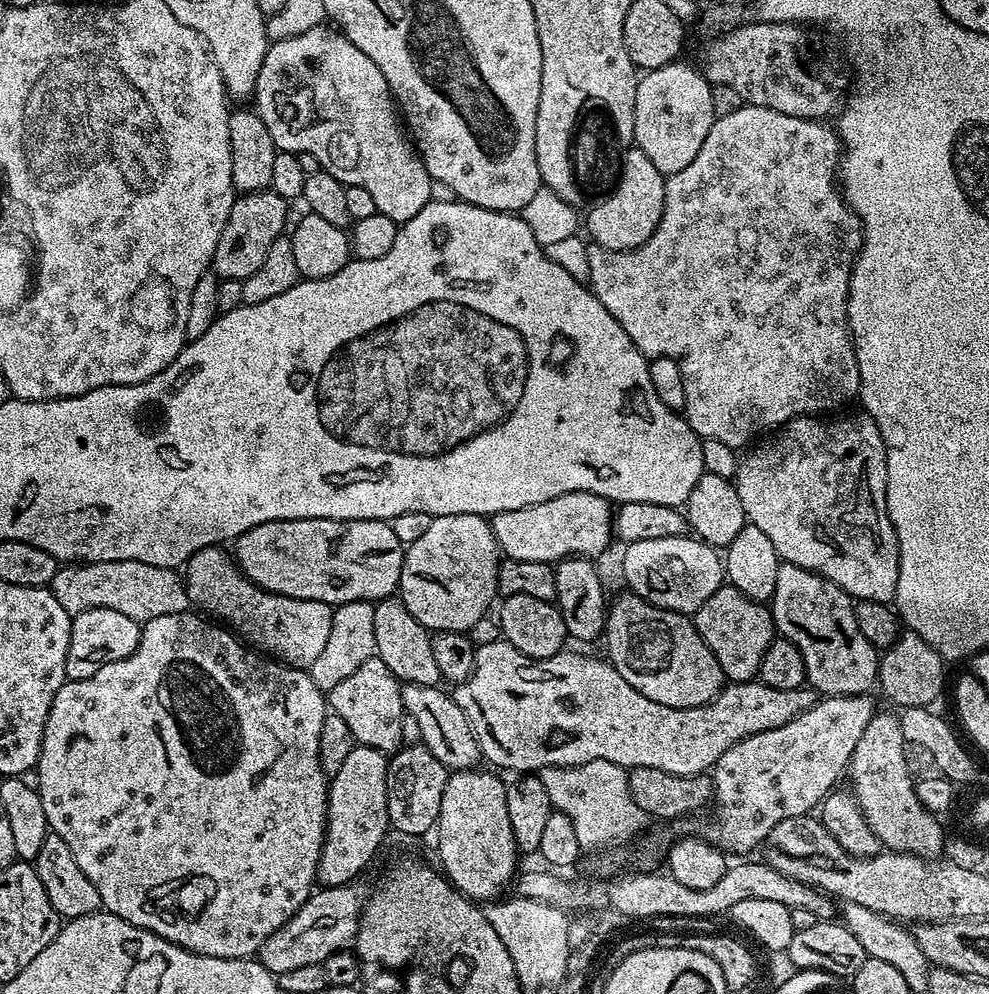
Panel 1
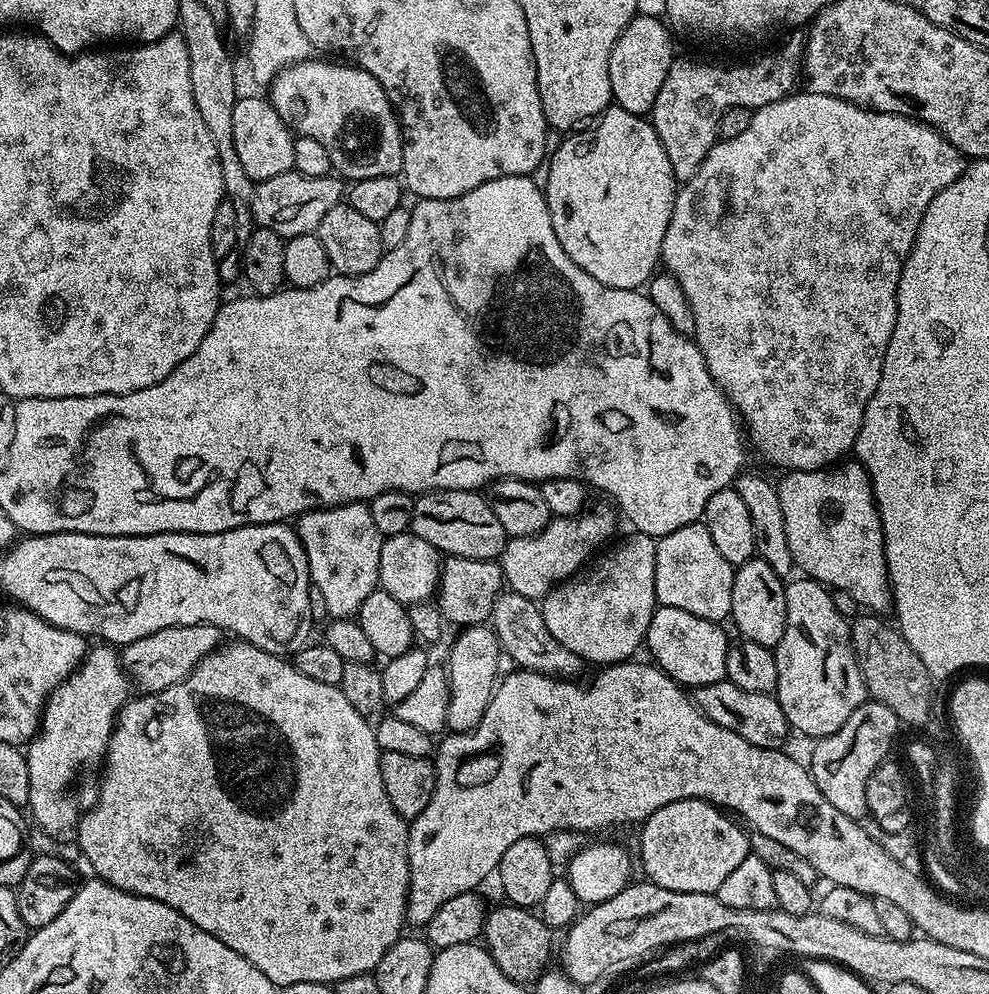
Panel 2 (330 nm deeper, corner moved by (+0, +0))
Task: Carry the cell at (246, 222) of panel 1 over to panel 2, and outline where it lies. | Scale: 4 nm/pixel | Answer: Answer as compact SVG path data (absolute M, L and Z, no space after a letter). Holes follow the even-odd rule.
M293 170L278 174L278 178L266 178L259 181L253 190L252 214L255 227L274 230L274 234L285 238L315 233L322 218L326 218L326 213L341 203L345 192L345 185L332 174L310 178Z

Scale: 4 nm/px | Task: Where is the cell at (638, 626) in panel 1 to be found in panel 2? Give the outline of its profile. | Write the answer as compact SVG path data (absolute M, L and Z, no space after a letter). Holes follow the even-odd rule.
M725 678L716 684L695 689L694 699L702 714L710 718L710 722L718 722L718 726L734 730L734 734L746 738L746 742L754 742L754 746L763 748L785 747L784 739L787 738L788 732L790 733L790 725L775 695L753 694L750 690L734 686L734 682Z

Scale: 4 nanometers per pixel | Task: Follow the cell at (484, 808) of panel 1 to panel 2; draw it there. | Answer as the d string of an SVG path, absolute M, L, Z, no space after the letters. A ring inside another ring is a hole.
M474 624L461 632L464 633L453 642L452 649L448 652L448 664L446 663L448 709L444 723L449 733L469 732L474 730L474 726L478 726L478 722L482 722L486 706L492 701L492 693L496 691L498 677L501 675L500 639L491 627Z

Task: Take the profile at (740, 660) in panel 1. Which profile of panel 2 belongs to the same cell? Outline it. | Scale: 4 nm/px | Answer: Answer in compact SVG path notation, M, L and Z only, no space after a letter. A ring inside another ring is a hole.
M657 607L650 618L646 637L646 652L671 680L681 686L695 690L707 684L716 684L726 677L726 650L729 633L723 632L721 625L715 620L698 618L698 614L690 614L687 610Z

